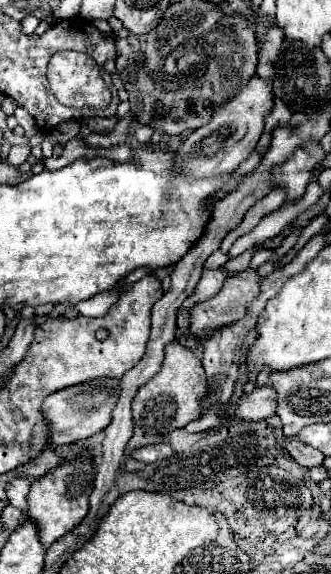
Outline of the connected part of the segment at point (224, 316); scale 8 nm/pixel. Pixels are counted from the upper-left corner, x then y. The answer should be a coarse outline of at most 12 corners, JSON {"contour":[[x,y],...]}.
{"contour":[[254,269],[228,277],[192,307],[190,329],[210,337],[242,319],[262,281]]}

